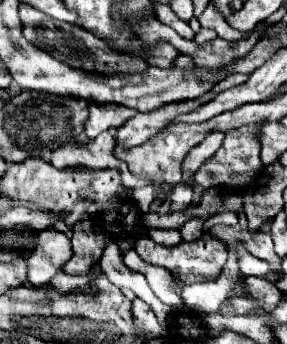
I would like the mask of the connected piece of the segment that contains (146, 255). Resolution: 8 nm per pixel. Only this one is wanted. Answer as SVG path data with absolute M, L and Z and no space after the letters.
M204 236L196 242L180 242L178 246L174 248L164 248L164 246L158 246L152 238L140 238L136 240L136 252L150 264L160 264L164 268L168 268L174 278L186 286L186 284L194 284L194 282L208 282L208 280L216 280L218 274L222 272L224 268L224 262L226 262L226 248L220 240L214 240L210 236Z

